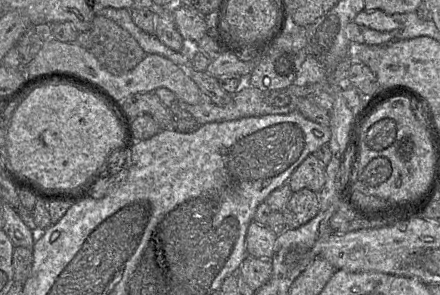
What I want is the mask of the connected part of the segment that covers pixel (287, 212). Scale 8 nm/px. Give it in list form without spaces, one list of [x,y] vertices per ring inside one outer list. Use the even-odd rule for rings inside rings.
[[[303,188],[293,192],[280,212],[290,229],[295,229],[314,218],[319,211],[318,192]]]

